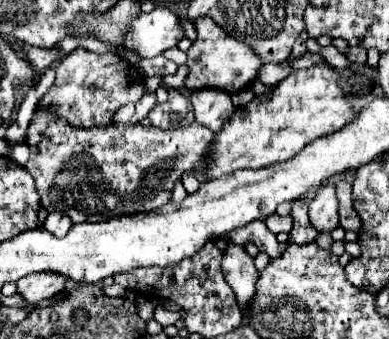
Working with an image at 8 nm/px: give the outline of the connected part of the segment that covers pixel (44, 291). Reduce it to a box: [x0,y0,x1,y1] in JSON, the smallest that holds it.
[17,273,67,303]

